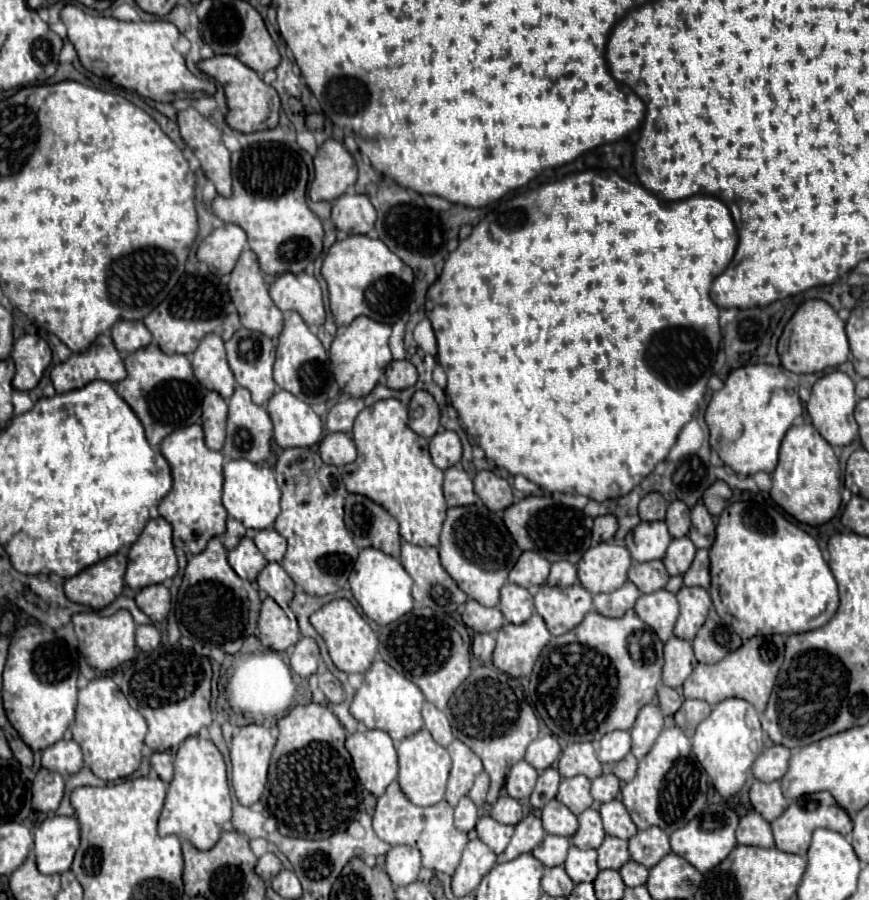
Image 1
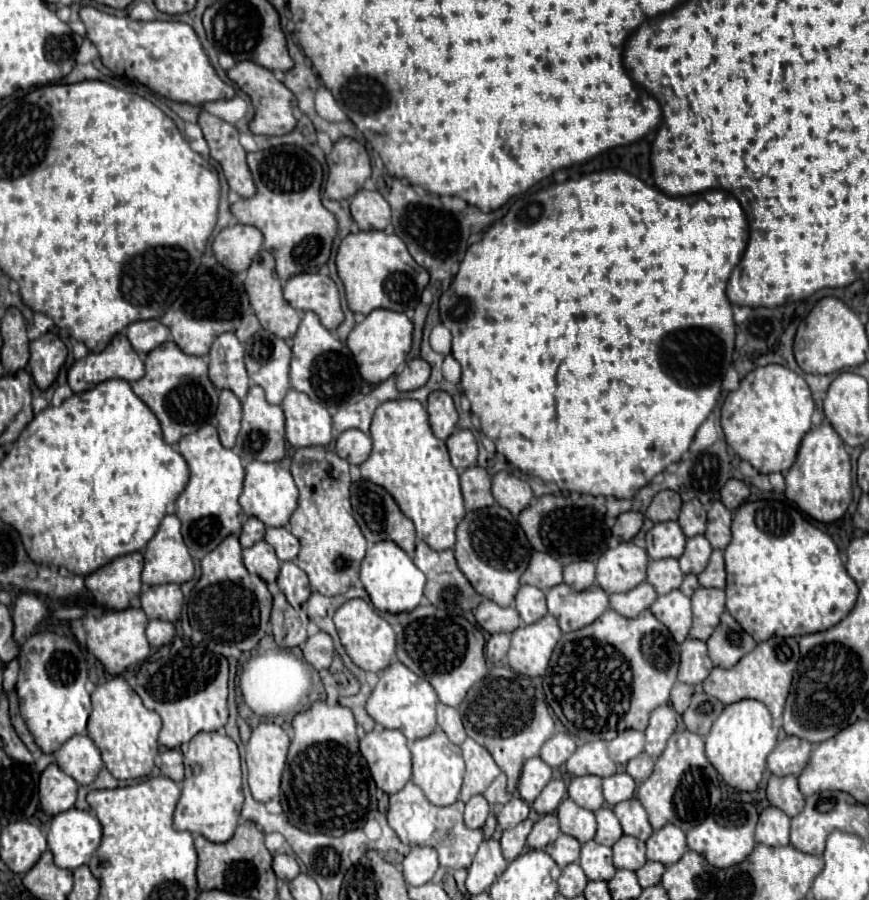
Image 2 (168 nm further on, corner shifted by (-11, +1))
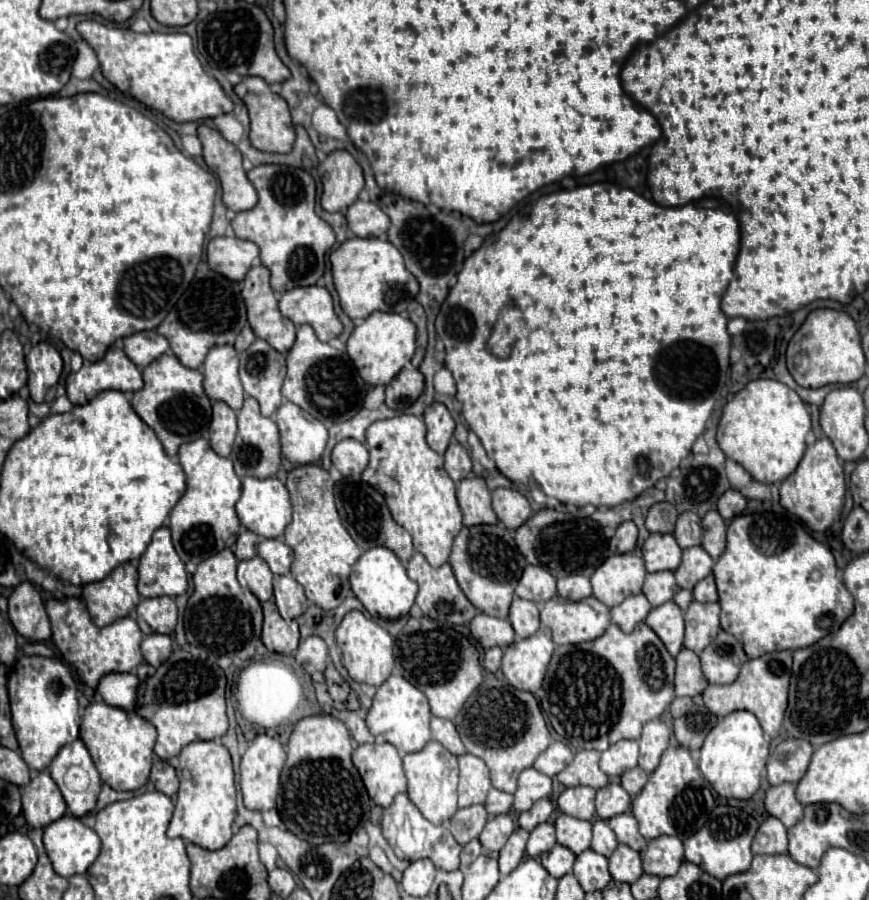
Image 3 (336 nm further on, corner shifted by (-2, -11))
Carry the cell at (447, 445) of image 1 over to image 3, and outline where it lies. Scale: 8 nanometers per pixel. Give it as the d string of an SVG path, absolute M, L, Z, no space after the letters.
M452 443L444 455L446 461L446 473L452 477L452 481L460 481L466 479L472 473L472 461L470 461L470 453L466 451L466 447L462 447L460 443Z

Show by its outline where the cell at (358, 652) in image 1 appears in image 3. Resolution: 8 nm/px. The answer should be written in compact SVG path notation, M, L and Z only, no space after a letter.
M350 611L336 629L336 643L342 651L342 663L354 681L380 687L390 677L394 667L394 639L384 623L374 621L360 611Z

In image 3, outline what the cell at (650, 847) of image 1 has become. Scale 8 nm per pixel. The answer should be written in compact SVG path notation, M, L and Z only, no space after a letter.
M660 835L648 841L648 847L640 853L644 863L644 873L656 875L660 879L676 875L684 861L684 843L672 835Z

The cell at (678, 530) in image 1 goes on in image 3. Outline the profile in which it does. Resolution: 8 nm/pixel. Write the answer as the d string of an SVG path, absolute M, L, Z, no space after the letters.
M684 511L684 513L678 517L674 537L676 537L676 541L678 541L678 545L680 545L682 549L700 545L700 543L702 543L700 517L698 517L696 513L692 513L692 511Z

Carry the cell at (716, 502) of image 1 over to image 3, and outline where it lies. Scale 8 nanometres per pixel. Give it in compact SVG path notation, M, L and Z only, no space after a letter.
M728 489L720 499L718 499L718 513L724 517L724 521L734 519L736 515L740 515L746 509L746 497L736 491L736 489Z

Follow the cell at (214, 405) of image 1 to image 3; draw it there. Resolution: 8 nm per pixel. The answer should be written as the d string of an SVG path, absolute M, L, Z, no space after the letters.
M216 401L214 413L212 413L212 423L210 423L212 449L218 455L228 457L232 451L232 445L234 445L234 437L236 437L236 413L224 401Z

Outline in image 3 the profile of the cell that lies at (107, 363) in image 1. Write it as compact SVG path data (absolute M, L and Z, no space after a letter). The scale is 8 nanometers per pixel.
M120 347L108 349L100 361L84 361L82 369L70 373L68 379L68 399L72 405L86 405L100 391L140 391L144 387L142 371L126 357Z

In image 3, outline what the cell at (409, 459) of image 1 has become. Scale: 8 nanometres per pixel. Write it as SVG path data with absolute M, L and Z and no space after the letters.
M400 415L376 421L366 431L370 463L362 479L380 491L398 525L414 539L414 549L426 557L432 567L448 561L454 537L462 529L462 513L456 501L454 481L444 471L444 457L426 443L426 425L422 417Z

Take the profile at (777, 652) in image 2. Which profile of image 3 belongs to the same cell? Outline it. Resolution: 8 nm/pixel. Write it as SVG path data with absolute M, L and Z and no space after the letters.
M774 651L766 653L758 659L750 659L742 665L738 679L730 685L708 685L702 693L704 705L716 717L726 717L732 711L744 709L758 717L764 733L768 737L778 737L784 711L788 707L788 685L790 685L790 667L792 667L792 651Z

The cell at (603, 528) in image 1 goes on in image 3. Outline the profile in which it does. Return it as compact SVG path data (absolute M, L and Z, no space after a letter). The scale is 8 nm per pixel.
M624 521L616 529L616 535L610 539L610 549L614 553L630 553L636 547L636 539L638 539L638 527L632 521Z

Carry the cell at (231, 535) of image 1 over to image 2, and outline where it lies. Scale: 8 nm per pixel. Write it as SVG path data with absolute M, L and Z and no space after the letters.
M249 517L249 519L243 523L243 531L241 531L241 537L239 537L241 547L251 547L253 543L261 541L263 535L265 535L265 525L263 525L259 519Z

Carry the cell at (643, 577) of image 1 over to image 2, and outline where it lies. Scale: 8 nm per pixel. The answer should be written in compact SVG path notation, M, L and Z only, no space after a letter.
M677 559L649 561L647 583L651 583L659 595L665 595L665 593L677 589L681 585L681 581L683 581L683 571L679 569Z

